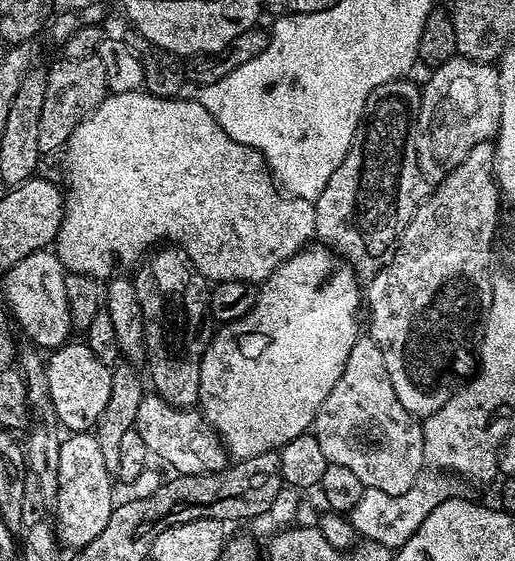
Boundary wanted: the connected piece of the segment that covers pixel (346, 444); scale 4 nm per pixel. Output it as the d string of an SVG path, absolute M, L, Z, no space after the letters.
M369 336L355 340L336 388L316 412L312 433L327 463L350 469L366 488L400 496L423 477L422 422L396 400L396 388L384 368L384 352Z

